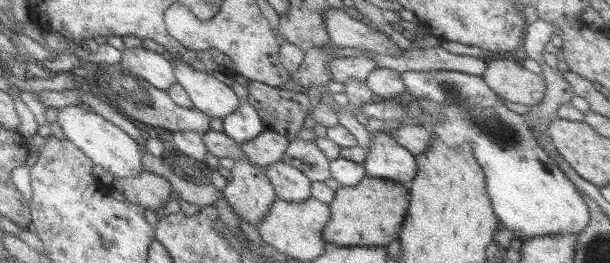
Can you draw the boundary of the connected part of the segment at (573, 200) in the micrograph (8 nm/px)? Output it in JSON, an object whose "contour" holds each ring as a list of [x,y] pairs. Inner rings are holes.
{"contour":[[[456,71],[406,72],[400,74],[405,90],[418,101],[428,116],[440,116],[440,123],[426,125],[438,140],[457,149],[459,145],[470,144],[473,155],[485,173],[486,191],[492,211],[499,219],[500,228],[510,229],[522,241],[544,236],[578,235],[588,225],[590,211],[586,201],[570,178],[549,157],[549,153],[537,143],[537,139],[523,117],[508,109],[504,99],[495,95],[482,80],[482,76],[472,76]]]}

